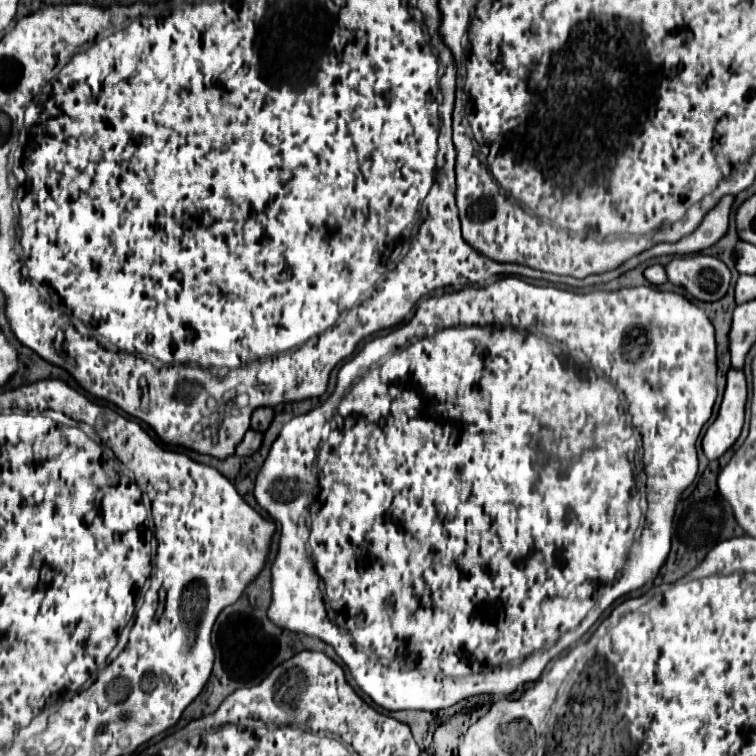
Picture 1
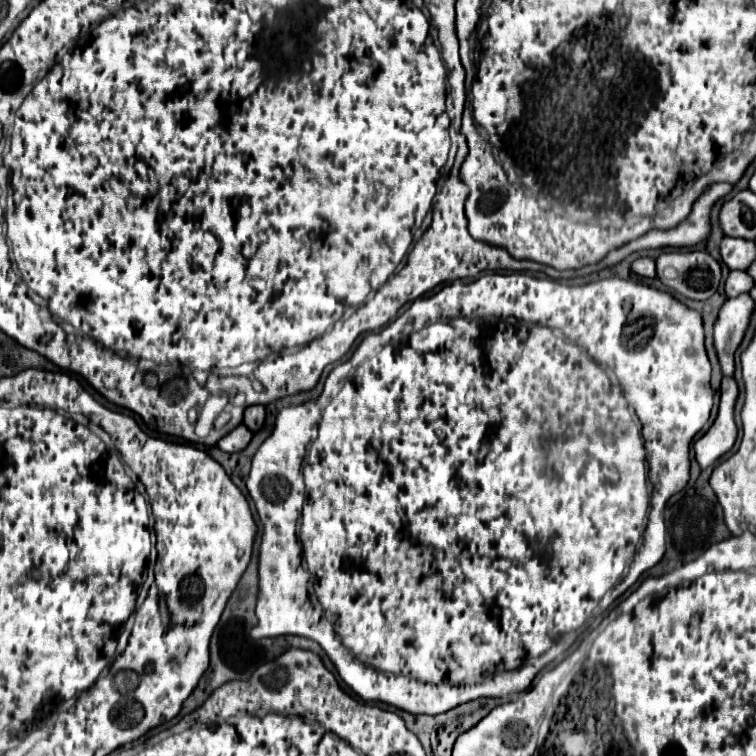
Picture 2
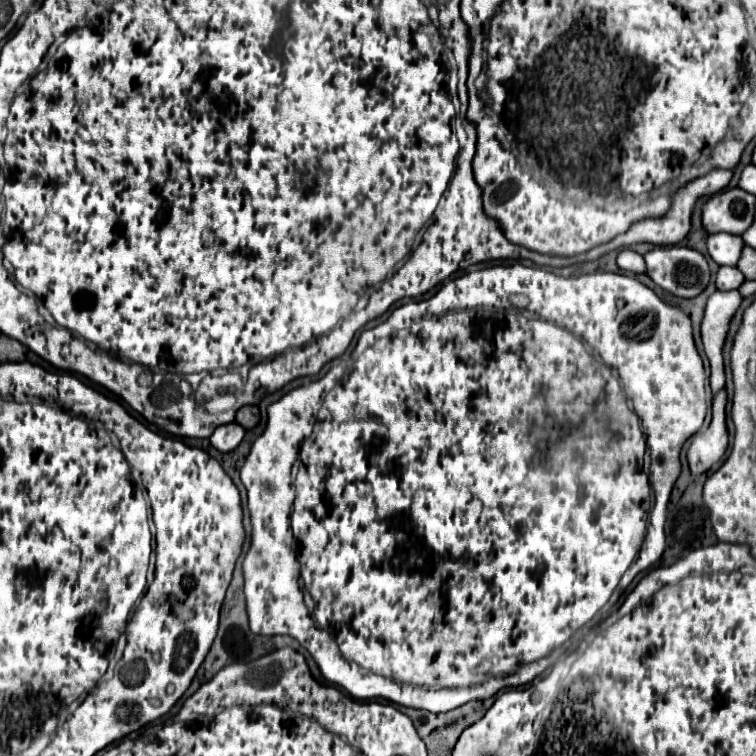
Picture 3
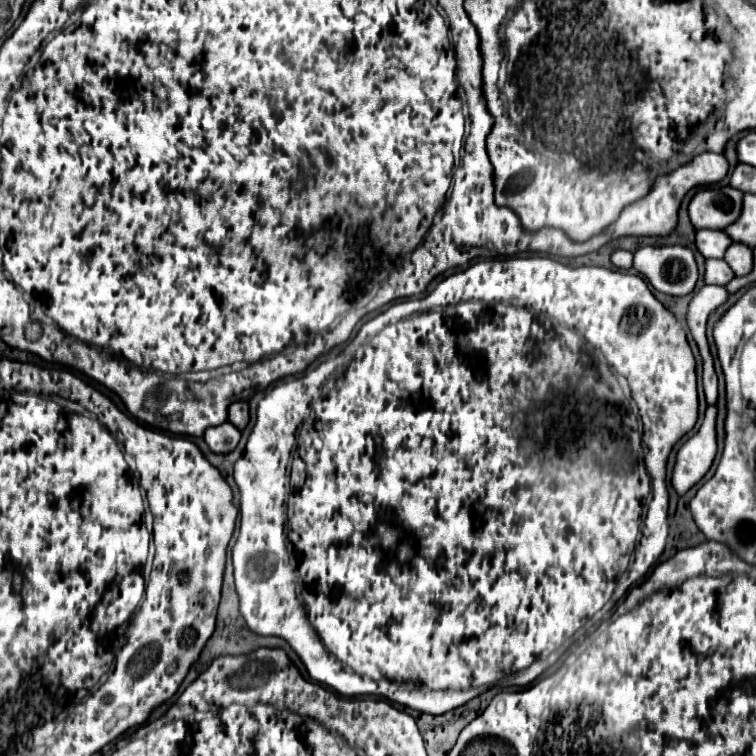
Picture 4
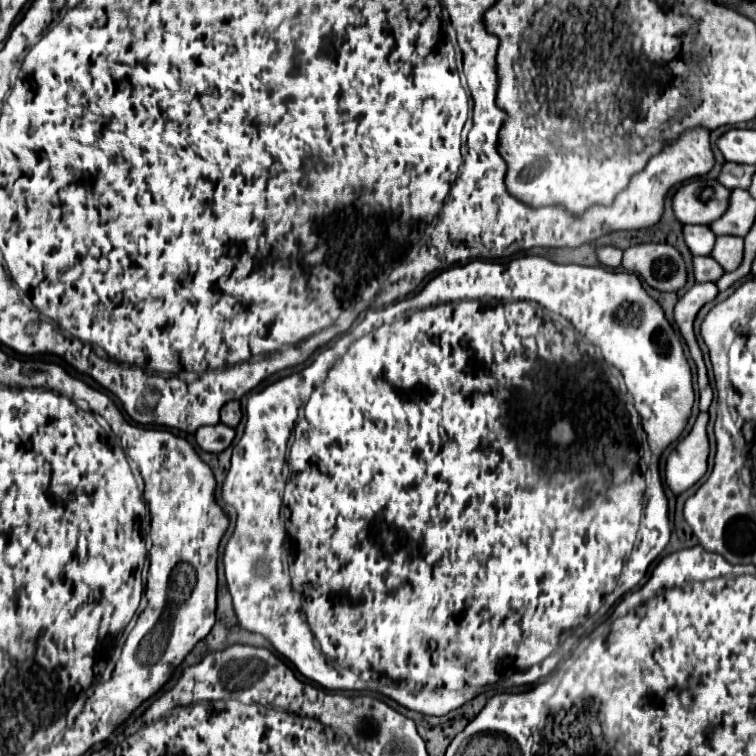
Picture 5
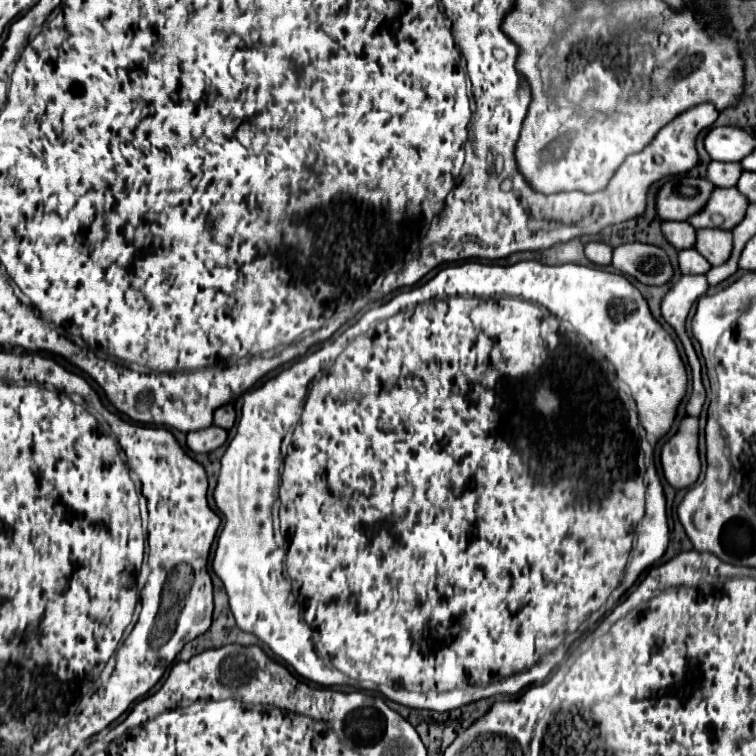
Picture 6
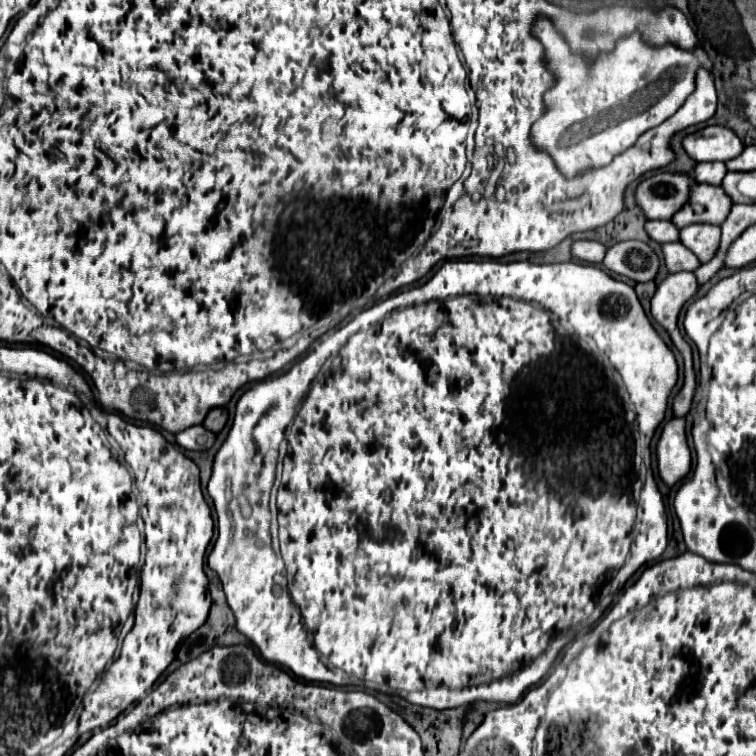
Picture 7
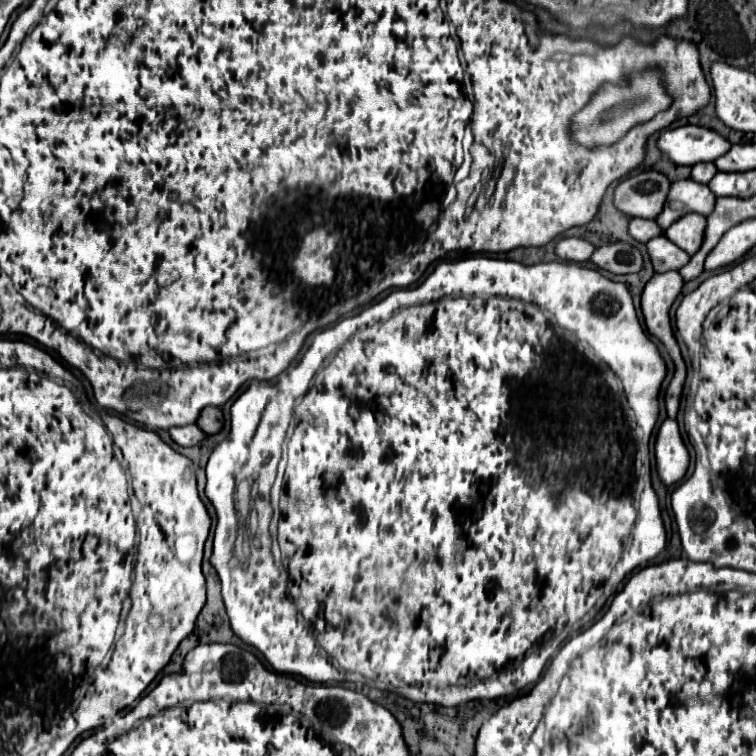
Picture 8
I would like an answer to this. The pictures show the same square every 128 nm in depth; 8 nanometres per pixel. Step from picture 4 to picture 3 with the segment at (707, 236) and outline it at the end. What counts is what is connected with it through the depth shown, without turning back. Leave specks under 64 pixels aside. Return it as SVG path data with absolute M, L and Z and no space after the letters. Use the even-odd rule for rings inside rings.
M712 234L708 238L708 252L720 266L736 266L744 248L742 236Z

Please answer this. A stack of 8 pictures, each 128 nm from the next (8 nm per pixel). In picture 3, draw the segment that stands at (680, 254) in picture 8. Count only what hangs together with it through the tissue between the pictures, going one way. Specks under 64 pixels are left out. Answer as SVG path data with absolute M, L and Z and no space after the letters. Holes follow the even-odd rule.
M720 266L718 276L716 276L716 286L718 290L736 290L744 282L744 274L740 274L738 268L734 266Z

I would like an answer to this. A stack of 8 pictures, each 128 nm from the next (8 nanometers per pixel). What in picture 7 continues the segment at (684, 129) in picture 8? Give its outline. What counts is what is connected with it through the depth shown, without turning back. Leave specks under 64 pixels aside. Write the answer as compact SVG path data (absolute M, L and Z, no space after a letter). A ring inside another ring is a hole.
M706 126L684 138L686 152L696 162L726 162L744 150L742 140L726 126Z

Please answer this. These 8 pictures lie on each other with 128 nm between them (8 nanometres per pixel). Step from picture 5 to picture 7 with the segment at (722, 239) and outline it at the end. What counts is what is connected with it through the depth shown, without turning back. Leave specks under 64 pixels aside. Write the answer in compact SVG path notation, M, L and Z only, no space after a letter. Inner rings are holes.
M690 224L680 230L680 242L690 248L700 262L710 262L720 246L720 228L712 224Z

